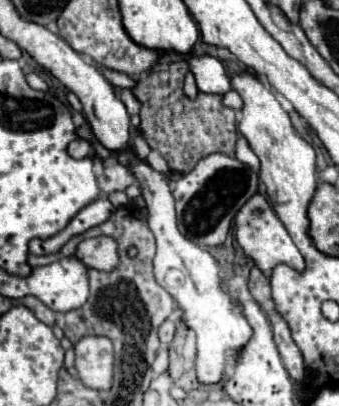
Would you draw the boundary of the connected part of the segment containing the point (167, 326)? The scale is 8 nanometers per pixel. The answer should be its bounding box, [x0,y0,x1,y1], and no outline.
[159,320,175,344]

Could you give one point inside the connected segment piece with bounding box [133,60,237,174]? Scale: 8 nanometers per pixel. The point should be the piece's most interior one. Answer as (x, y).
(184, 131)

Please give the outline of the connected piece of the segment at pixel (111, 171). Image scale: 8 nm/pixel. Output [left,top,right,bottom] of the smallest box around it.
[99,164,135,194]

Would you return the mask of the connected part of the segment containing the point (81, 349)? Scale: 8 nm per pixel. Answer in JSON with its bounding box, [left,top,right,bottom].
[75,336,113,390]

